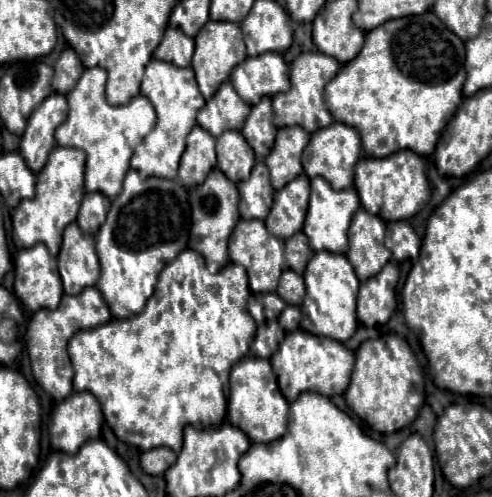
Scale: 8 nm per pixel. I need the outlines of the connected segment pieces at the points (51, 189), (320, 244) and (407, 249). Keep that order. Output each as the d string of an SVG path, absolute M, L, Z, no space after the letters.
M54 147L44 169L36 175L36 195L22 201L12 215L13 240L18 249L28 248L36 243L44 243L52 257L58 255L62 243L62 231L78 215L84 197L84 169L86 155L72 147Z
M324 177L310 179L312 183L312 195L310 195L310 207L304 221L304 233L308 235L308 241L314 251L332 251L332 253L346 253L348 251L348 225L352 221L352 215L360 209L360 199L356 197L356 189L348 187L342 191L336 191L324 181Z
M392 221L386 225L384 245L392 251L396 261L412 261L420 251L420 237L406 221Z

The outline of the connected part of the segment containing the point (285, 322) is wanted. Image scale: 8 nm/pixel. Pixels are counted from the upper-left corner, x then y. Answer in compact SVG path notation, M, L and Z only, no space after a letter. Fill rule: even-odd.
M286 305L284 313L278 317L278 321L280 321L280 325L282 325L284 331L296 331L300 327L300 315L302 315L300 307Z

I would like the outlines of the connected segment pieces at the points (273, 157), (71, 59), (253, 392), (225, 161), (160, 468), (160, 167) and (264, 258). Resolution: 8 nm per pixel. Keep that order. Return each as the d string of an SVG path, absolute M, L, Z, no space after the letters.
M298 125L278 129L272 153L264 159L270 171L270 183L274 189L282 189L284 185L288 185L288 181L304 173L300 165L300 157L308 143L308 137L310 135Z
M64 49L64 53L60 55L60 59L54 65L54 79L52 79L52 89L56 93L66 95L76 81L80 79L80 73L84 71L84 65L80 63L78 55L74 53L74 49Z
M244 357L232 367L228 421L242 429L252 443L268 443L286 433L288 401L284 399L276 385L276 375L272 373L272 365L268 359Z
M224 131L216 139L216 153L218 153L218 167L230 181L240 183L250 177L256 157L240 131Z
M156 447L140 455L140 467L148 475L162 475L170 465L174 465L176 453L168 447Z
M152 59L146 67L144 81L140 93L150 99L156 109L158 121L154 131L136 147L130 167L136 169L142 177L160 177L160 179L176 179L180 157L184 153L184 139L190 129L196 125L196 113L204 107L204 97L196 85L194 71L190 67L176 67L166 61Z
M238 221L236 229L232 231L230 243L228 243L228 253L232 263L242 265L248 271L248 281L250 281L250 289L254 293L270 293L276 291L280 273L284 269L289 268L286 263L286 239L272 237L266 227L264 221Z

